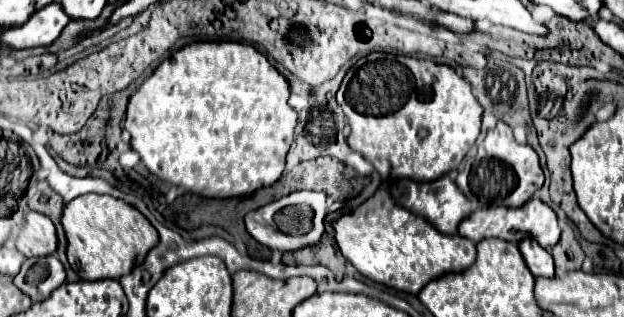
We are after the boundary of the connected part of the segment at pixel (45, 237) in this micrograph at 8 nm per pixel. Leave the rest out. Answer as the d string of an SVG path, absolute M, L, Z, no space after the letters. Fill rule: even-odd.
M30 212L26 226L18 234L16 248L24 256L50 256L56 252L56 244L56 226L52 220L40 212Z

